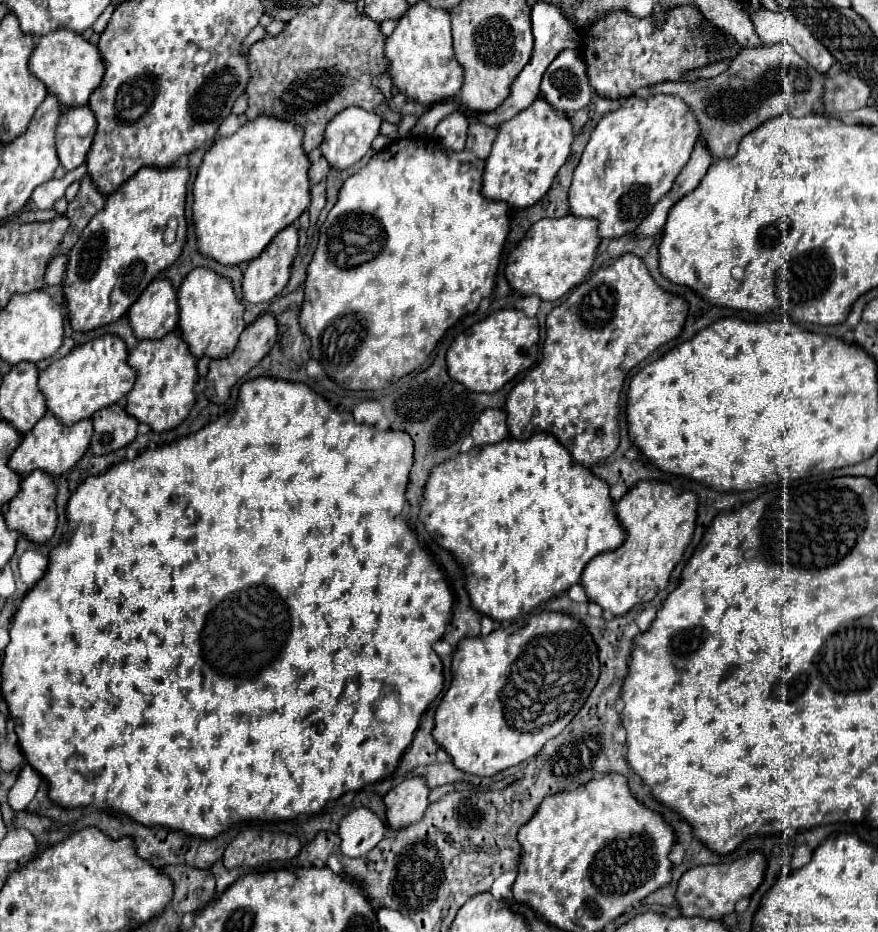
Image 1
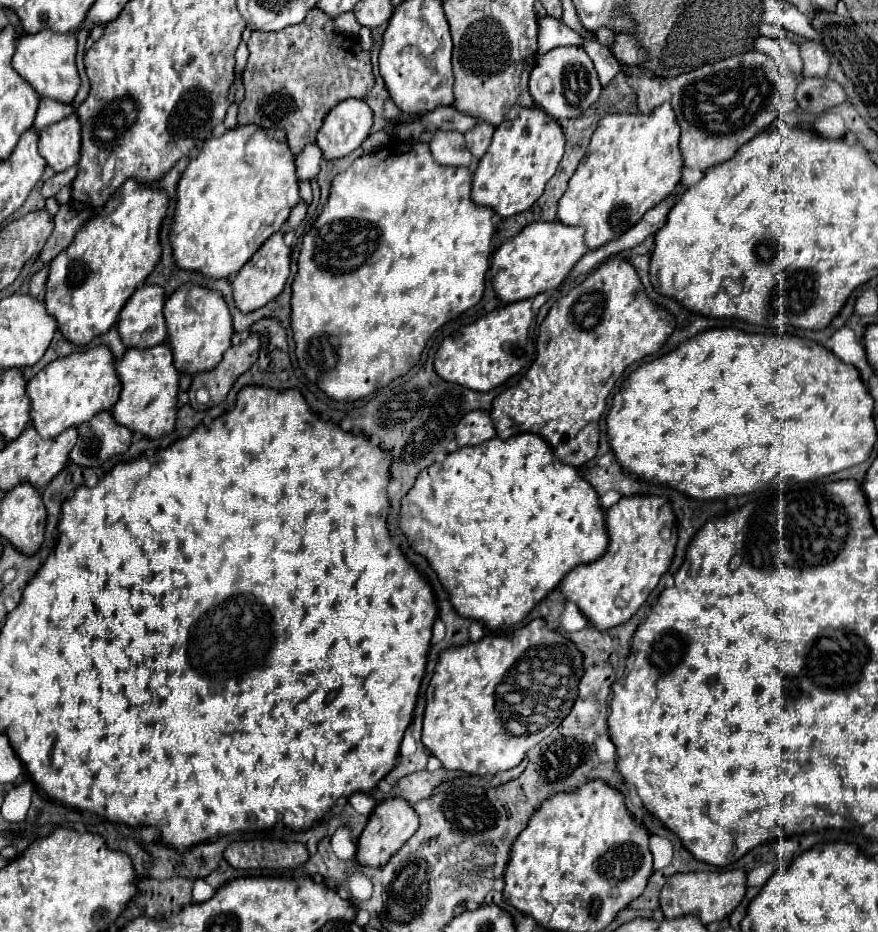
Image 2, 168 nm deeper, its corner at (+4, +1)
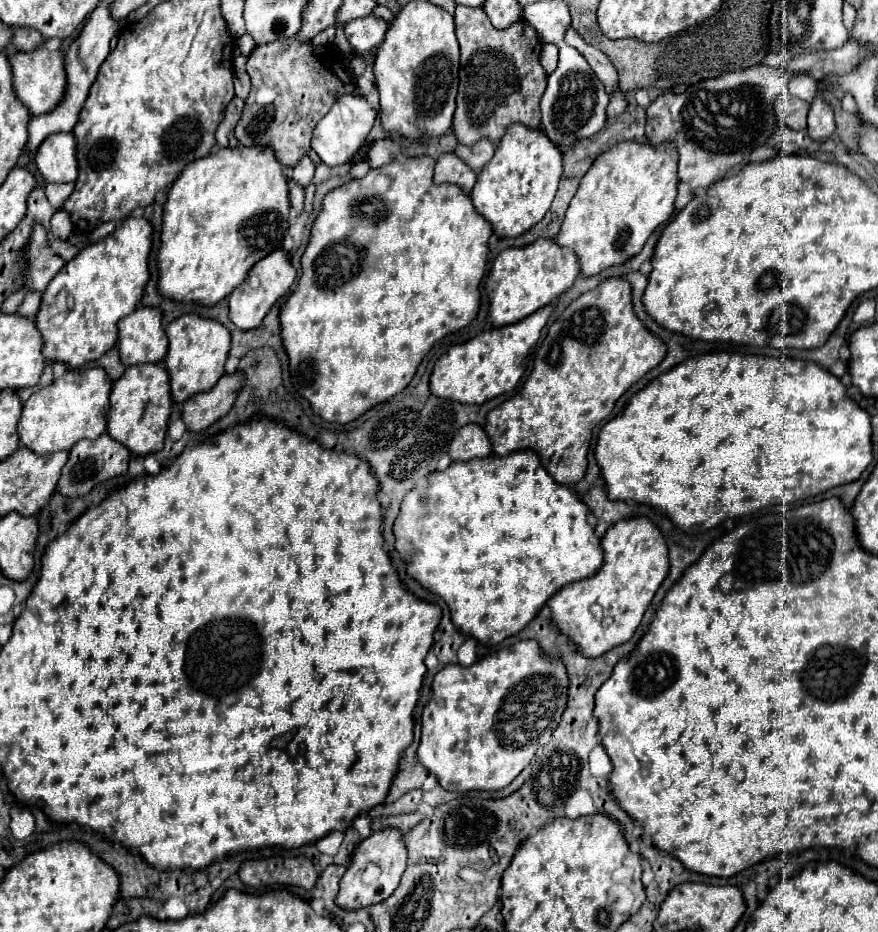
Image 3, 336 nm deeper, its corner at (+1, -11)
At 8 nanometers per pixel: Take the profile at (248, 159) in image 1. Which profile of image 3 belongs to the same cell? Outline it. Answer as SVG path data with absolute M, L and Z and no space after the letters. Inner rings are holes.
M268 147L218 149L214 155L188 163L176 183L170 187L162 213L162 233L158 249L158 291L162 297L178 303L216 305L228 297L246 277L250 267L268 253L282 247L288 229L288 179L284 167Z

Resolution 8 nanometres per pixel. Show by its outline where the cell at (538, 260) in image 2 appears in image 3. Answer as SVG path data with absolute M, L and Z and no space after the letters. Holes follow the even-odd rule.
M536 239L526 247L504 249L486 277L484 291L490 299L488 315L494 327L504 327L518 323L520 319L532 315L540 307L550 305L564 291L568 291L574 279L580 275L578 259L572 251L556 245L552 239Z

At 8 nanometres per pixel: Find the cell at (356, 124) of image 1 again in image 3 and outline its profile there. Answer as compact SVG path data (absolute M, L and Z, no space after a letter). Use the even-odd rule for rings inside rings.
M342 95L332 109L320 119L312 133L312 149L320 155L320 159L334 167L334 165L344 165L354 159L358 149L364 145L374 121L376 121L378 111L366 101L362 95Z

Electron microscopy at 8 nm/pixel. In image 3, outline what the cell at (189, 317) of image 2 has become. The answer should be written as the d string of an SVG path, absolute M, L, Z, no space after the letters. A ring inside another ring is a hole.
M182 315L166 327L170 339L166 355L166 371L170 375L170 395L176 403L188 397L210 391L224 375L224 363L230 351L230 331L214 319L202 319L198 315Z

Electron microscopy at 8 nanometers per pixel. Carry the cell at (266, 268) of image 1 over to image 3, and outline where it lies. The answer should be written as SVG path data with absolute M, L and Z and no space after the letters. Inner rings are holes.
M282 249L272 251L272 255L266 255L264 259L260 259L260 263L256 263L256 267L252 267L248 279L244 279L244 283L236 287L236 291L232 291L232 295L228 297L230 321L240 329L256 329L270 311L270 307L292 287L294 281L296 269L292 267L288 255Z

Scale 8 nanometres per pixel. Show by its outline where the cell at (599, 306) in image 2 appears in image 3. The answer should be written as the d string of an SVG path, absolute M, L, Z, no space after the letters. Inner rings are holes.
M612 277L602 281L596 289L572 301L564 309L564 317L560 315L550 325L548 337L536 351L534 369L526 379L526 383L522 385L522 389L486 415L484 431L490 437L492 453L508 455L518 449L532 449L544 463L544 469L552 475L552 479L556 479L556 483L560 485L578 483L588 467L586 455L592 439L590 431L600 421L604 421L612 413L616 401L638 379L642 379L650 369L654 369L664 357L666 357L666 345L656 335L652 335L634 315L630 283L622 277Z

